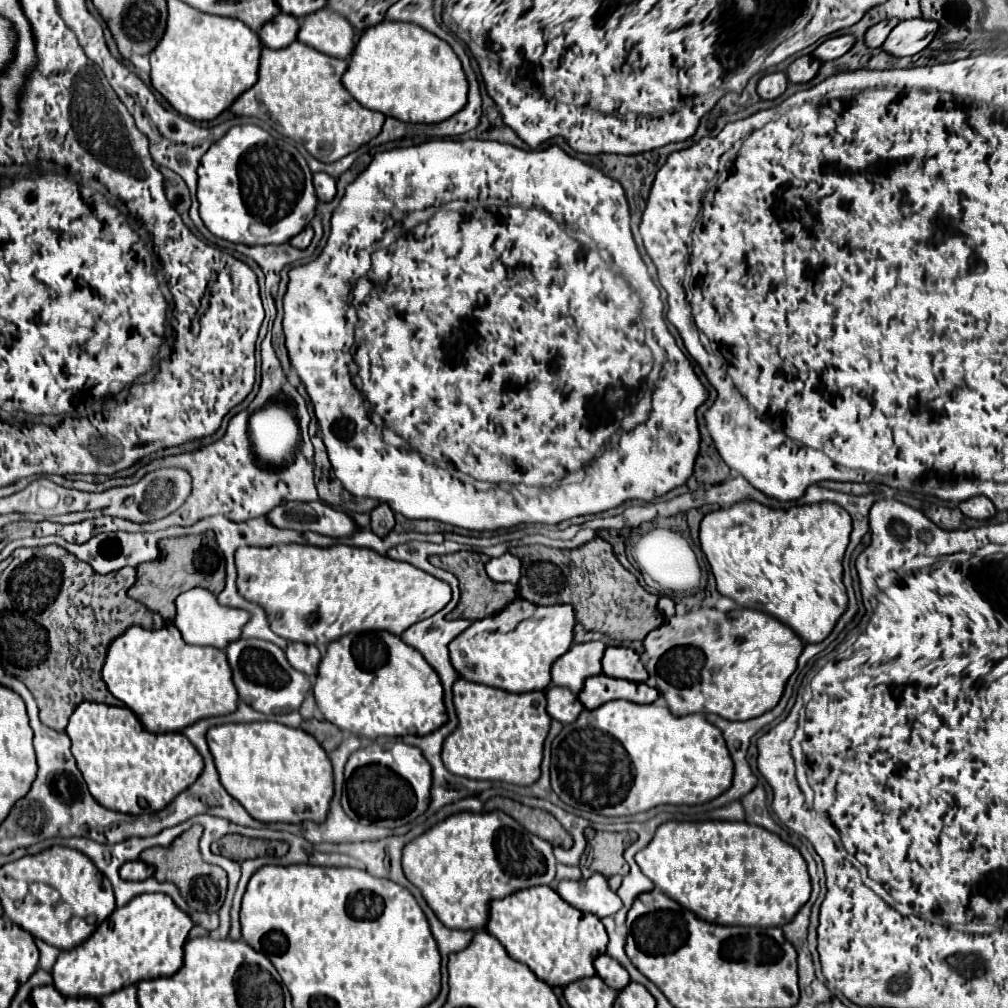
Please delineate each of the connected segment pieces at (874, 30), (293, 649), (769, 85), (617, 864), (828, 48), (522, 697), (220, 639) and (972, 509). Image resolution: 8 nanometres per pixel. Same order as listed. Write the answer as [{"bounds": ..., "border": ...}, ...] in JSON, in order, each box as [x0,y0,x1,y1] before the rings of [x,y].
[{"bounds":[865,18,899,48],"border":[[[891,18],[891,20],[883,20],[883,22],[875,24],[875,26],[871,26],[871,28],[867,30],[867,34],[865,34],[865,44],[867,44],[869,48],[879,48],[879,46],[883,46],[883,40],[889,36],[889,32],[891,32],[897,24],[899,24],[899,20],[897,20],[897,18]]]},{"bounds":[285,642,321,676],"border":[[[291,642],[285,652],[287,652],[287,660],[293,668],[297,668],[299,672],[303,672],[307,676],[315,676],[319,660],[321,660],[321,654],[315,646],[301,644],[301,642]]]},{"bounds":[757,72,787,100],"border":[[[783,72],[767,74],[757,84],[757,92],[763,100],[773,100],[773,98],[781,96],[785,90],[787,90],[787,74],[783,74]]]},{"bounds":[579,832,629,878],"border":[[[593,832],[593,836],[587,836],[587,850],[579,862],[583,878],[589,878],[595,872],[601,872],[605,878],[629,874],[629,866],[623,858],[627,844],[629,842],[625,834]]]},{"bounds":[813,34,855,62],"border":[[[851,34],[833,36],[833,38],[827,38],[821,46],[817,46],[813,54],[821,62],[827,62],[827,60],[835,60],[835,58],[841,58],[843,54],[847,54],[853,44],[855,44],[855,36],[851,36]]]},{"bounds":[441,678,551,786],"border":[[[459,678],[453,684],[453,704],[457,710],[459,726],[445,738],[443,752],[441,752],[443,764],[451,774],[473,778],[473,780],[501,780],[519,786],[529,786],[539,778],[543,742],[551,724],[551,716],[545,710],[547,704],[545,692],[537,690],[537,692],[515,694],[515,692],[507,692],[507,690],[499,690],[499,688],[491,688],[485,684],[467,682],[465,678]]]},{"bounds":[173,588,249,650],"border":[[[191,588],[183,594],[179,594],[175,600],[175,606],[177,606],[177,614],[173,620],[175,626],[181,630],[185,642],[197,644],[197,646],[215,646],[215,648],[223,650],[229,642],[233,642],[241,636],[241,628],[249,620],[249,612],[245,612],[241,608],[221,606],[217,602],[217,598],[205,588]]]},{"bounds":[959,496,997,520],"border":[[[975,496],[975,498],[969,498],[965,502],[959,504],[961,512],[969,518],[975,518],[975,520],[989,520],[997,514],[993,502],[987,498],[987,496]]]}]

